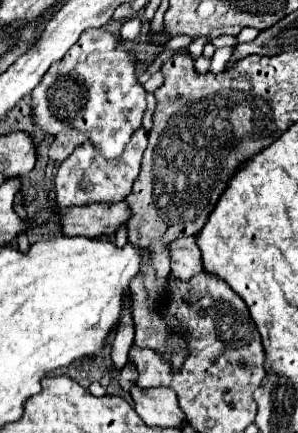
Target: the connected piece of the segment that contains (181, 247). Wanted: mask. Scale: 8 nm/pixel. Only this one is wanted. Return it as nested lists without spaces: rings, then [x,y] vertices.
[[[195,237],[171,243],[171,271],[177,279],[189,279],[201,271],[201,249]]]

